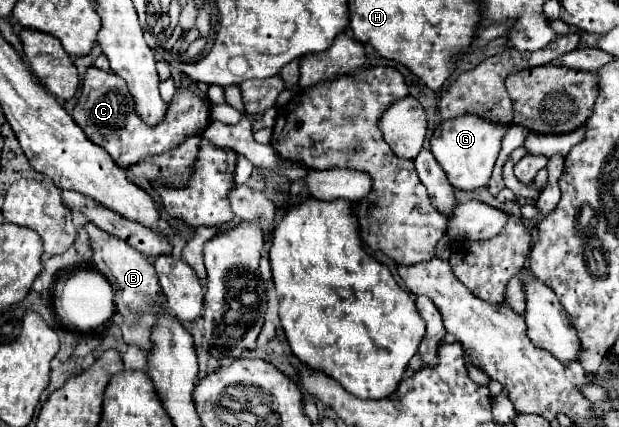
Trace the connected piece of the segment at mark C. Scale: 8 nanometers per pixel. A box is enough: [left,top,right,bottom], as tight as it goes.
[73,66,211,170]

